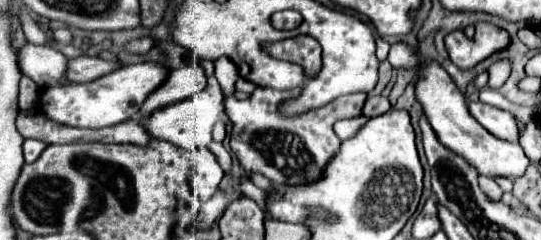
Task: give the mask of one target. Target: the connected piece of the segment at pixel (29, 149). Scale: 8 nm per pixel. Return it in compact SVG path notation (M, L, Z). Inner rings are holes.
M26 140L24 142L24 146L22 146L22 152L24 152L24 160L30 164L30 162L34 162L40 154L42 154L42 150L46 148L46 144L44 142L40 142L40 140Z

